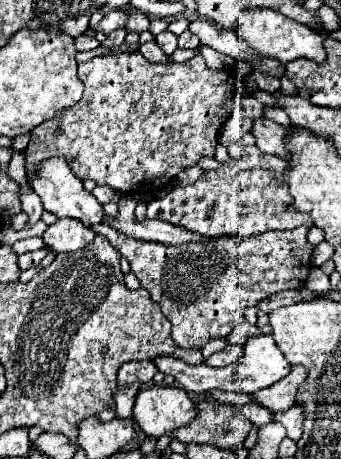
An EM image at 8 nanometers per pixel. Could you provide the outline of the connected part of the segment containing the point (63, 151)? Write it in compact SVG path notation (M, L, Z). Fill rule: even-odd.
M140 51L94 57L78 65L78 77L86 85L80 103L68 111L60 111L60 115L32 131L32 141L26 147L28 175L34 175L34 167L48 157L64 157L82 181L92 179L120 193L156 191L180 171L194 167L202 157L214 157L218 131L240 107L242 99L236 73L230 69L210 69L202 55L186 63L150 63Z

